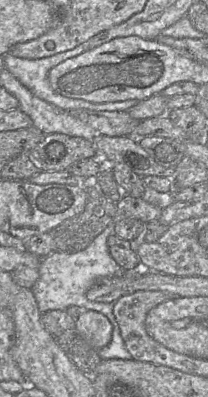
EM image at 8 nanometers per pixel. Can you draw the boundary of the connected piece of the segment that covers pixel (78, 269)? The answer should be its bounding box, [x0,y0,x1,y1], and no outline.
[32,222,132,360]

